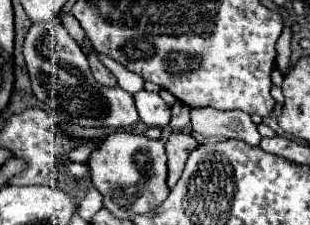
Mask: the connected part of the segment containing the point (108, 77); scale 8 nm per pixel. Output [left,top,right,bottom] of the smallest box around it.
[88,52,116,86]

